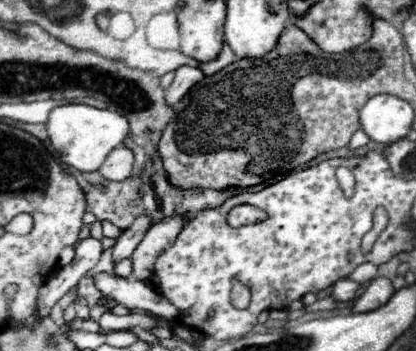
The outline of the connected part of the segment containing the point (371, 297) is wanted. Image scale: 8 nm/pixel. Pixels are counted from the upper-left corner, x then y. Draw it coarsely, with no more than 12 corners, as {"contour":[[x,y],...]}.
{"contour":[[386,277],[370,281],[368,289],[354,303],[356,313],[382,307],[394,295]]}

